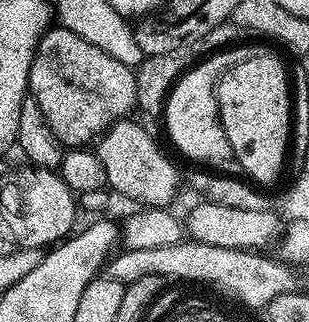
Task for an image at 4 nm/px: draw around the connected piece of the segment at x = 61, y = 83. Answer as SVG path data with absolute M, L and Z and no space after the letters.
M61 24L47 30L36 48L28 94L44 112L58 143L66 148L89 147L114 123L129 119L138 105L134 70Z

